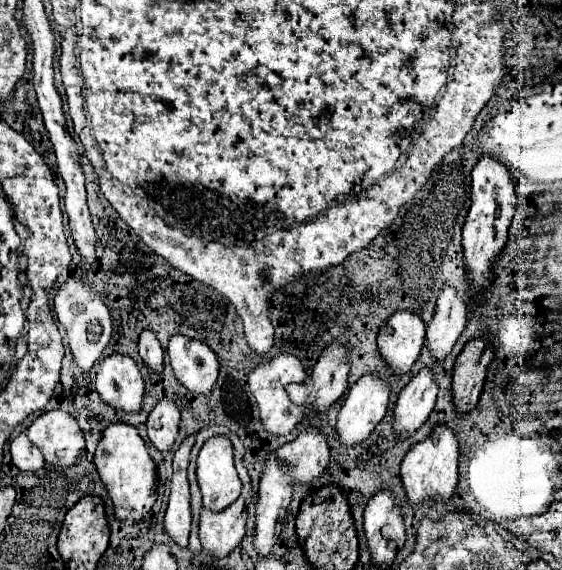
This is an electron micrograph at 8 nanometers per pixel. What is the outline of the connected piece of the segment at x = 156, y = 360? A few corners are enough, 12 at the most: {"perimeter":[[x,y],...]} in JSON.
{"perimeter":[[153,330],[139,336],[139,356],[155,372],[163,370],[163,348]]}

